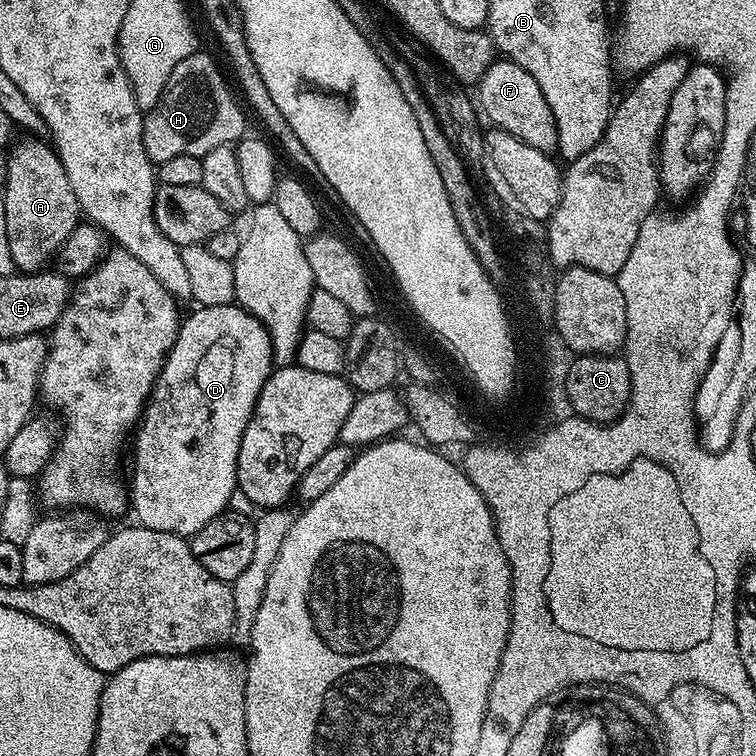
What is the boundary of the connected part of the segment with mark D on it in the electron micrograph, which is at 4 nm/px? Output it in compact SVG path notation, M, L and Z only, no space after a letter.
M233 302L224 305L206 305L197 307L197 312L192 312L183 317L180 325L180 333L176 336L174 346L166 358L166 362L160 371L160 377L156 380L156 387L148 398L143 416L134 432L134 444L136 449L132 452L132 484L130 480L130 508L138 519L139 527L150 530L162 530L173 532L176 536L191 538L206 522L213 520L219 512L225 511L232 500L232 495L237 495L236 467L238 466L238 450L242 446L242 434L248 425L248 419L252 417L254 406L258 402L258 394L262 394L262 386L267 382L274 371L274 357L272 354L272 339L264 329L264 324L258 318L254 318L239 304Z

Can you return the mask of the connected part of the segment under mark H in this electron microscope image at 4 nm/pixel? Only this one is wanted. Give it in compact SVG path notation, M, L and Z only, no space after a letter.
M197 50L182 58L182 62L174 66L174 74L170 74L170 82L166 82L162 90L162 98L158 98L153 108L147 109L144 118L142 142L153 165L158 166L169 158L178 158L178 154L202 158L218 146L235 145L245 135L246 129L245 109L237 93L233 92L228 89L210 53Z

